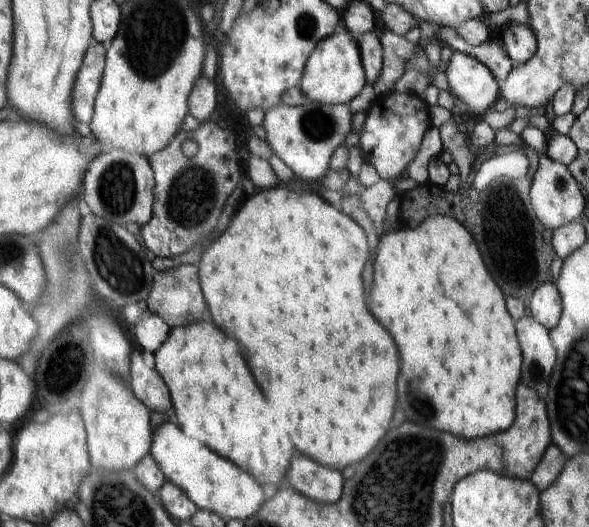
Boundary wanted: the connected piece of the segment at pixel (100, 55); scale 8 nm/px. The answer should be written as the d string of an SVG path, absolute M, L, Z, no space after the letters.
M93 37L93 40L90 41L90 47L86 53L84 64L82 64L81 72L78 73L73 92L74 115L77 117L77 120L85 122L85 124L90 124L92 116L95 114L96 96L100 92L106 60L107 48L102 44L98 44L95 37Z

